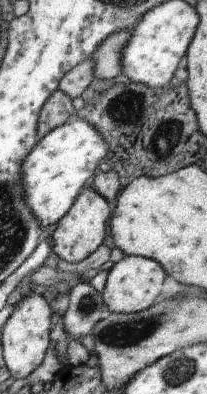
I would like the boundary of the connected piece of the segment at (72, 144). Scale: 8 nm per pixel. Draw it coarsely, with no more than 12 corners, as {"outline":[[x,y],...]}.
{"outline":[[80,115],[24,164],[28,204],[59,224],[112,146]]}

